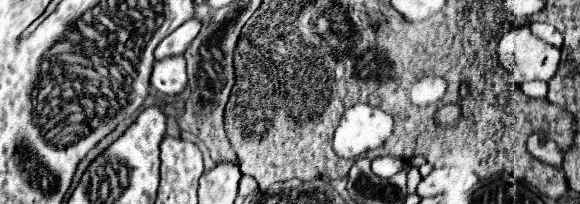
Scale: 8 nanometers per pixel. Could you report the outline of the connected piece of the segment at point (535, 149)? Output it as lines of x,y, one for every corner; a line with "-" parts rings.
536,133
536,135
528,137
528,151
548,165
554,165
554,167
560,165
562,163
562,151
558,149
558,145
554,141
540,141
538,137
544,137
544,135

